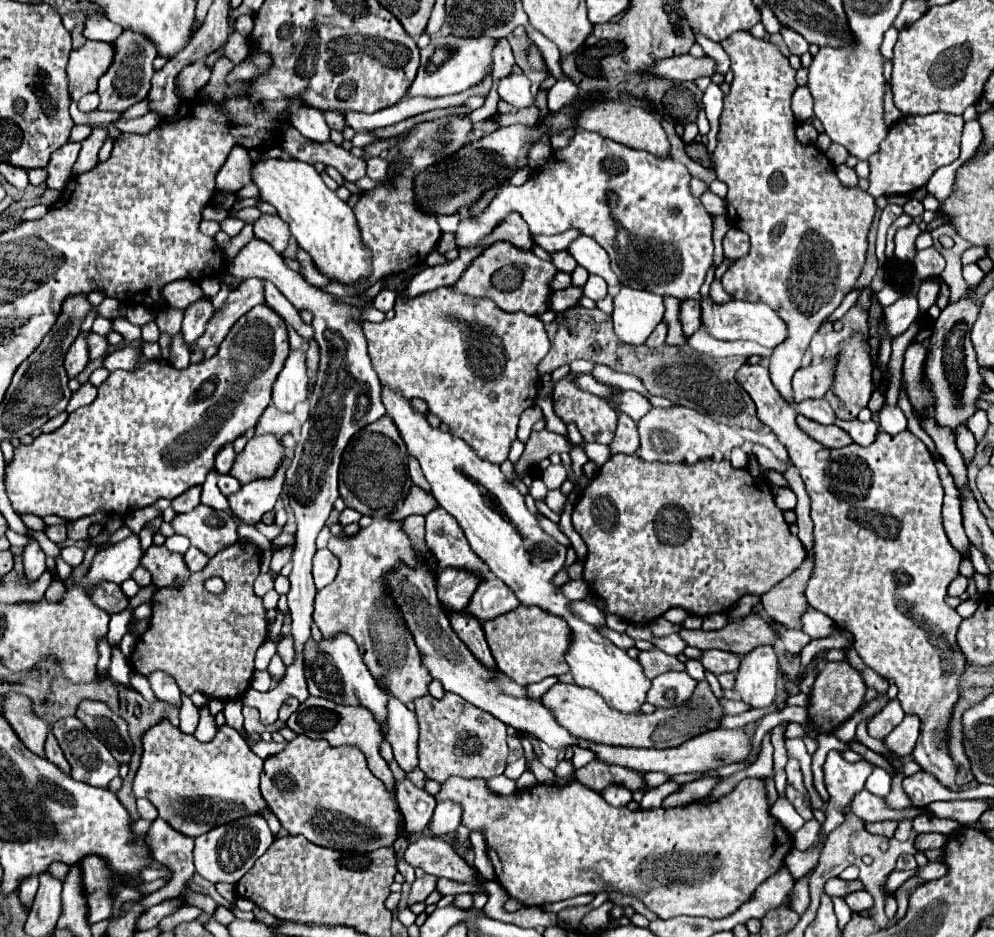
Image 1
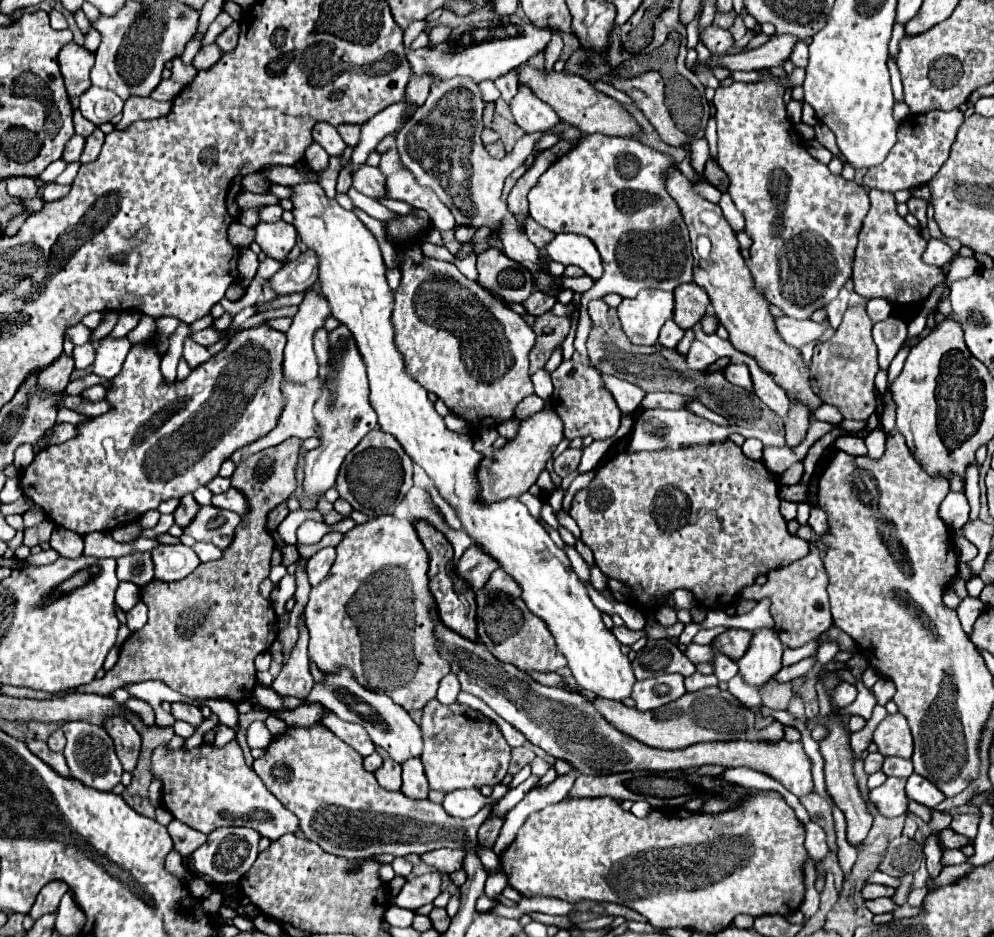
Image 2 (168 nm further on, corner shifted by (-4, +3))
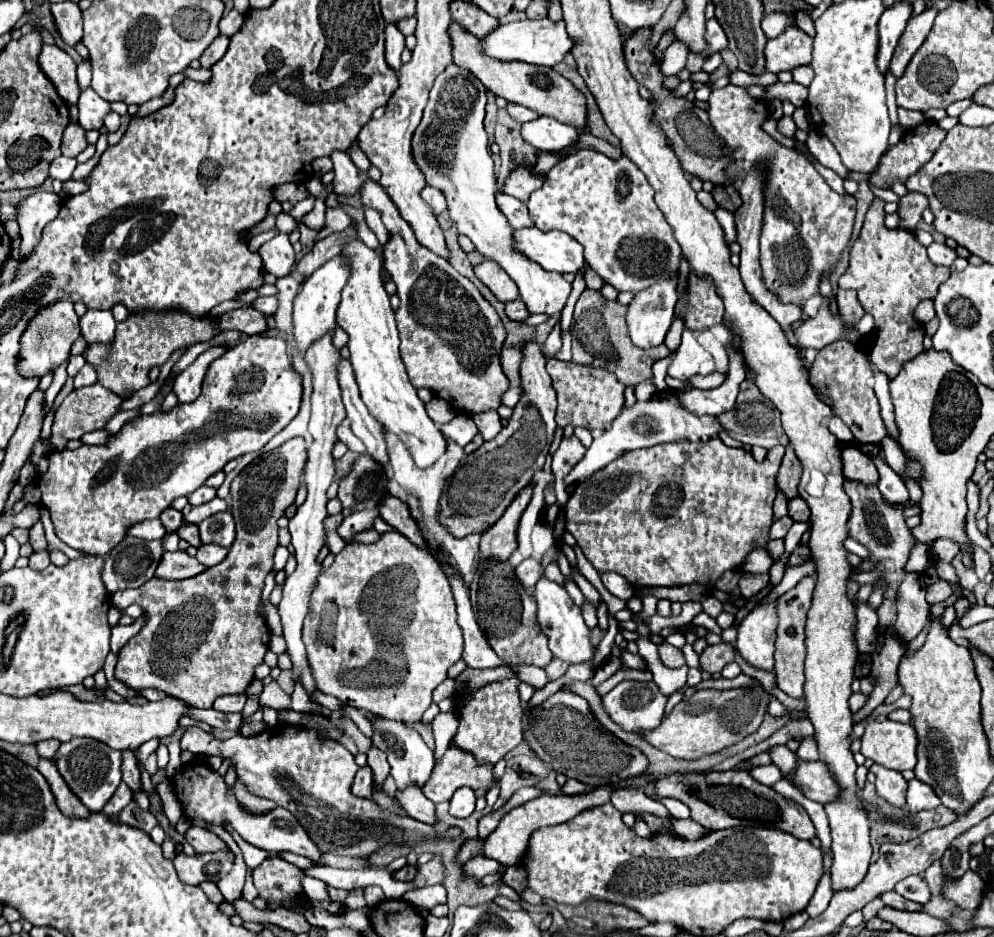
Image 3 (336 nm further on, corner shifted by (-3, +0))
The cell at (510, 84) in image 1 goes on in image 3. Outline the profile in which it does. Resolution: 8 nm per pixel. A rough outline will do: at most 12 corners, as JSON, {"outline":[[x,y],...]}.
{"outline":[[540,116],[522,124],[538,150],[568,152],[578,130]]}

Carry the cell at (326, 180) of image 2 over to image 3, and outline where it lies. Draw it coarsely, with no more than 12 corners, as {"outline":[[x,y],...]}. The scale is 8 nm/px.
{"outline":[[326,210],[326,226],[318,238],[346,230],[352,220],[344,210]]}

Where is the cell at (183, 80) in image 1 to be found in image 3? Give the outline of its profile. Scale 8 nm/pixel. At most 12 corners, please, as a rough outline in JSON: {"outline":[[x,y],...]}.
{"outline":[[226,36],[218,38],[204,50],[202,68],[210,68],[226,54]]}

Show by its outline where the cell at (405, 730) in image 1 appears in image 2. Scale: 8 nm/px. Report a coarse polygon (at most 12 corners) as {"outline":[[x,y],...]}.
{"outline":[[421,759],[403,765],[401,793],[427,799],[429,785]]}

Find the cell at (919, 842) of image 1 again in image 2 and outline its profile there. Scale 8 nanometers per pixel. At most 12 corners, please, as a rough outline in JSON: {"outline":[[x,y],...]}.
{"outline":[[943,829],[939,839],[947,849],[961,849],[973,843],[951,829]]}

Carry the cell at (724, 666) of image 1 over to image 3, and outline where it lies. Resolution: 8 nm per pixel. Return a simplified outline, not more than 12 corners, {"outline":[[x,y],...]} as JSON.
{"outline":[[664,642],[658,646],[662,664],[686,666],[682,648]]}

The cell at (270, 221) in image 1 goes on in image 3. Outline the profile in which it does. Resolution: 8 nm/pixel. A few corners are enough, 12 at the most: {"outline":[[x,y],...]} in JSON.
{"outline":[[288,234],[262,244],[264,270],[290,274],[296,260]]}

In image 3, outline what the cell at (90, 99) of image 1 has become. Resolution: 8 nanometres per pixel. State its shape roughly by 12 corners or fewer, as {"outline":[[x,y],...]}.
{"outline":[[92,88],[80,94],[78,124],[100,130],[112,112]]}

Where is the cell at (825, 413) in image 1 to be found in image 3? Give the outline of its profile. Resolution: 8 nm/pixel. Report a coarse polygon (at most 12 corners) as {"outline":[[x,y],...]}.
{"outline":[[830,416],[828,428],[840,442],[854,442],[854,436],[838,416]]}

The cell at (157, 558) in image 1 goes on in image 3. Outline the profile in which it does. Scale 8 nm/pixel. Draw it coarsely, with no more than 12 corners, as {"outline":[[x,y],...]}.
{"outline":[[184,550],[162,554],[156,576],[184,580],[204,570]]}

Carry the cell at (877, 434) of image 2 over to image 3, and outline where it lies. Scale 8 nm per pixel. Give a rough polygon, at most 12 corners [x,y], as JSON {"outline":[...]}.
{"outline":[[876,456],[878,488],[890,504],[906,502],[902,478]]}

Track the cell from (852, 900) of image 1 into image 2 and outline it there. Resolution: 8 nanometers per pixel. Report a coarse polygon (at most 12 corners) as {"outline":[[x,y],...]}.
{"outline":[[891,899],[869,901],[871,913],[891,913],[897,905]]}

